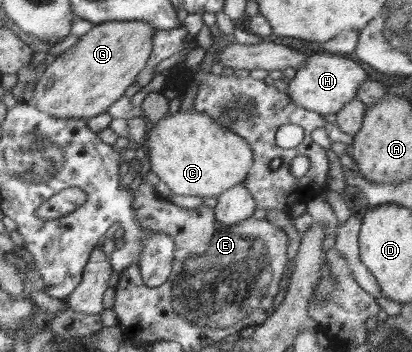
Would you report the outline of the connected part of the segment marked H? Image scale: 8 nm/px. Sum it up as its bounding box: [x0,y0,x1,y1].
[285,54,368,117]

